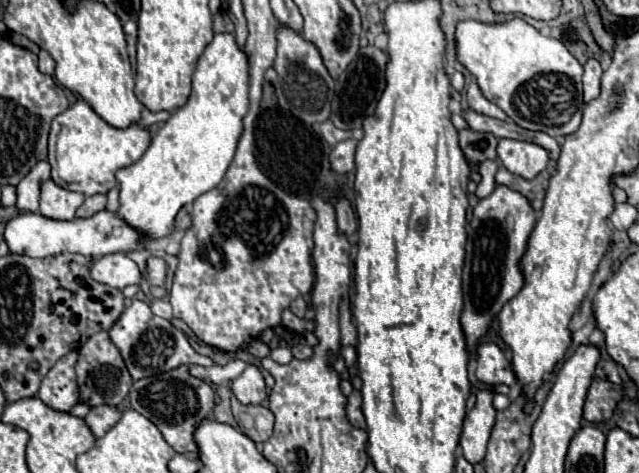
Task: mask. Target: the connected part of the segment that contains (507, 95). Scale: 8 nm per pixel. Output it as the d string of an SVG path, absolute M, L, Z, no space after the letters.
M513 19L509 23L497 23L497 25L487 25L479 21L461 21L457 25L457 59L477 79L483 95L497 107L501 107L517 125L529 131L547 131L547 134L553 131L554 138L557 138L555 129L539 122L529 121L521 117L517 111L513 111L515 91L525 81L529 81L539 73L563 73L573 81L580 95L583 92L581 63L567 51L567 47L561 41L541 35L535 27L531 27L523 19Z

